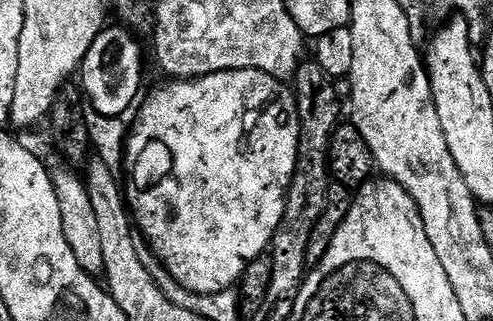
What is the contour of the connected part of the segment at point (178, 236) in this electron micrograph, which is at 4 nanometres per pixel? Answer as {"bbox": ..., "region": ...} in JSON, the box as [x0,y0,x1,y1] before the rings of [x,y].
{"bbox":[125,69,299,295],"region":[[[238,69],[237,71],[225,71],[224,73],[210,73],[207,77],[196,77],[194,79],[179,79],[174,83],[167,83],[171,85],[163,85],[156,93],[146,94],[145,100],[142,102],[141,108],[143,110],[139,113],[139,122],[136,123],[135,129],[130,130],[129,136],[126,139],[125,161],[129,166],[131,165],[131,182],[125,185],[125,197],[129,202],[129,212],[133,218],[134,224],[137,226],[138,232],[143,233],[151,240],[151,245],[155,248],[157,256],[163,260],[163,265],[170,277],[174,279],[178,285],[188,289],[190,293],[198,293],[200,295],[210,295],[212,293],[225,293],[232,287],[238,286],[242,282],[243,274],[247,272],[248,267],[252,265],[256,259],[264,256],[270,250],[274,239],[277,227],[281,223],[281,219],[285,215],[285,207],[287,206],[287,192],[291,186],[291,180],[295,174],[297,167],[297,151],[299,150],[299,103],[296,94],[293,92],[290,84],[279,81],[273,75],[269,75],[265,71],[257,71],[256,69]]]}

